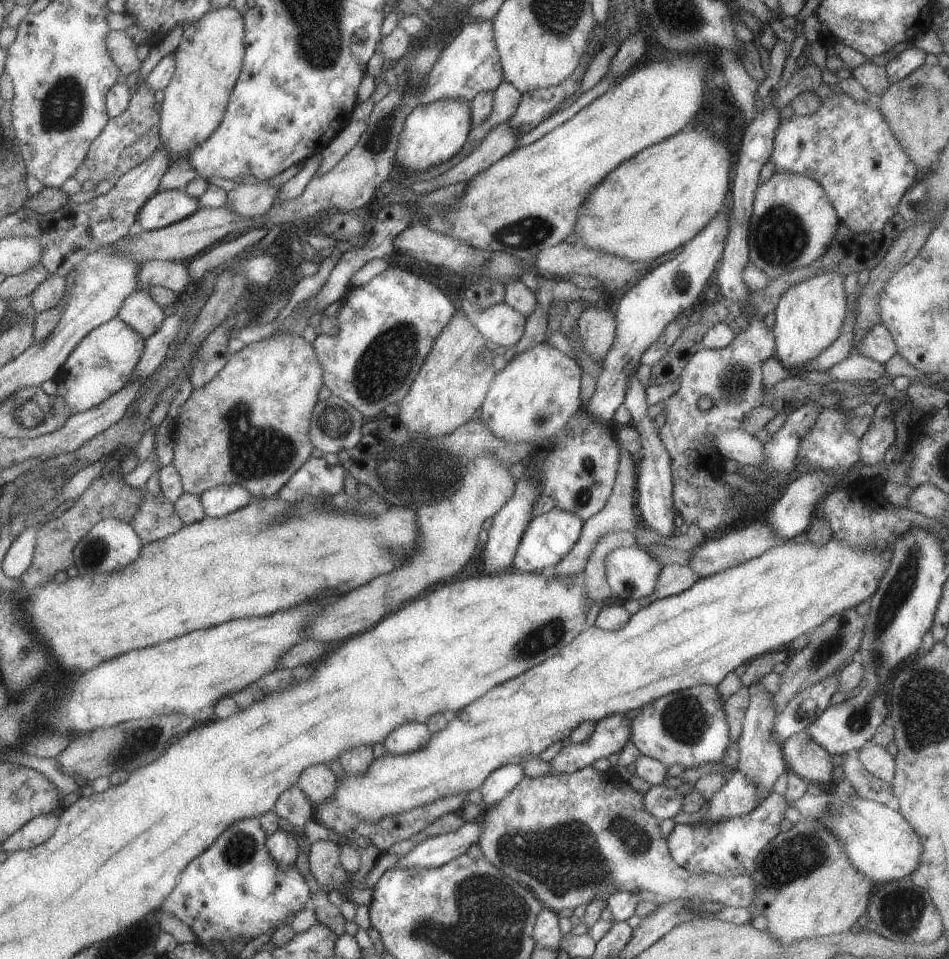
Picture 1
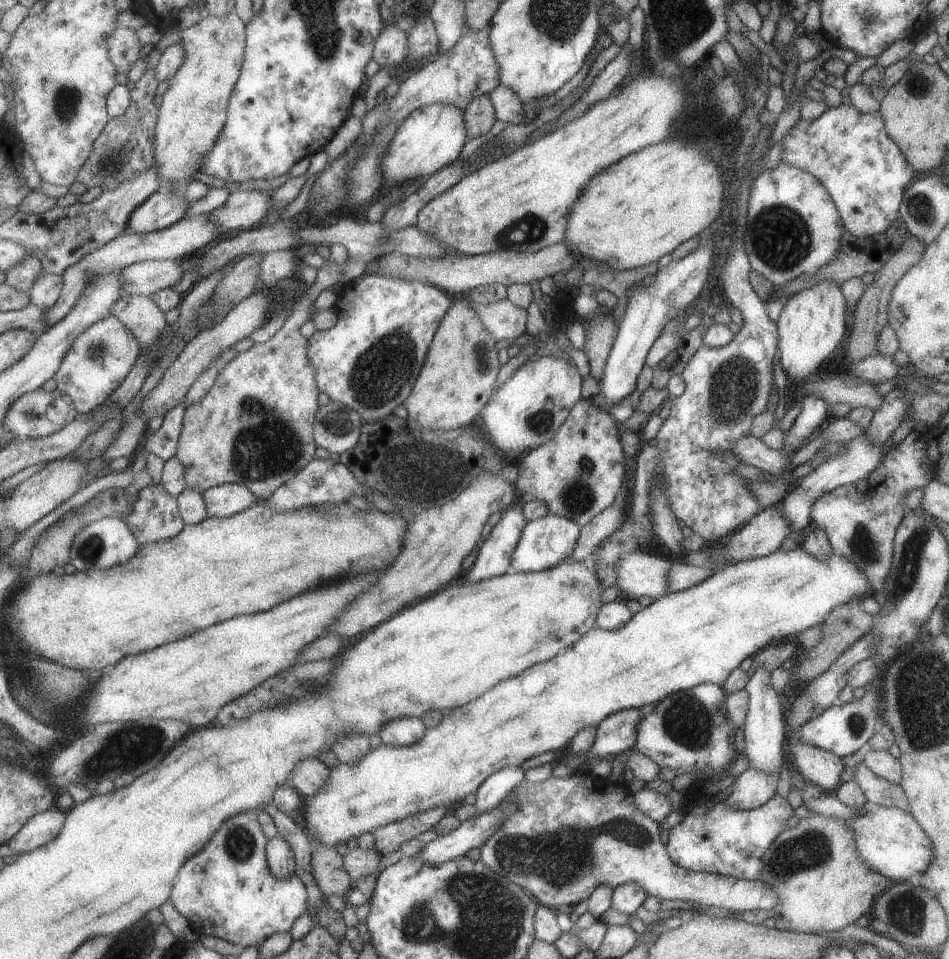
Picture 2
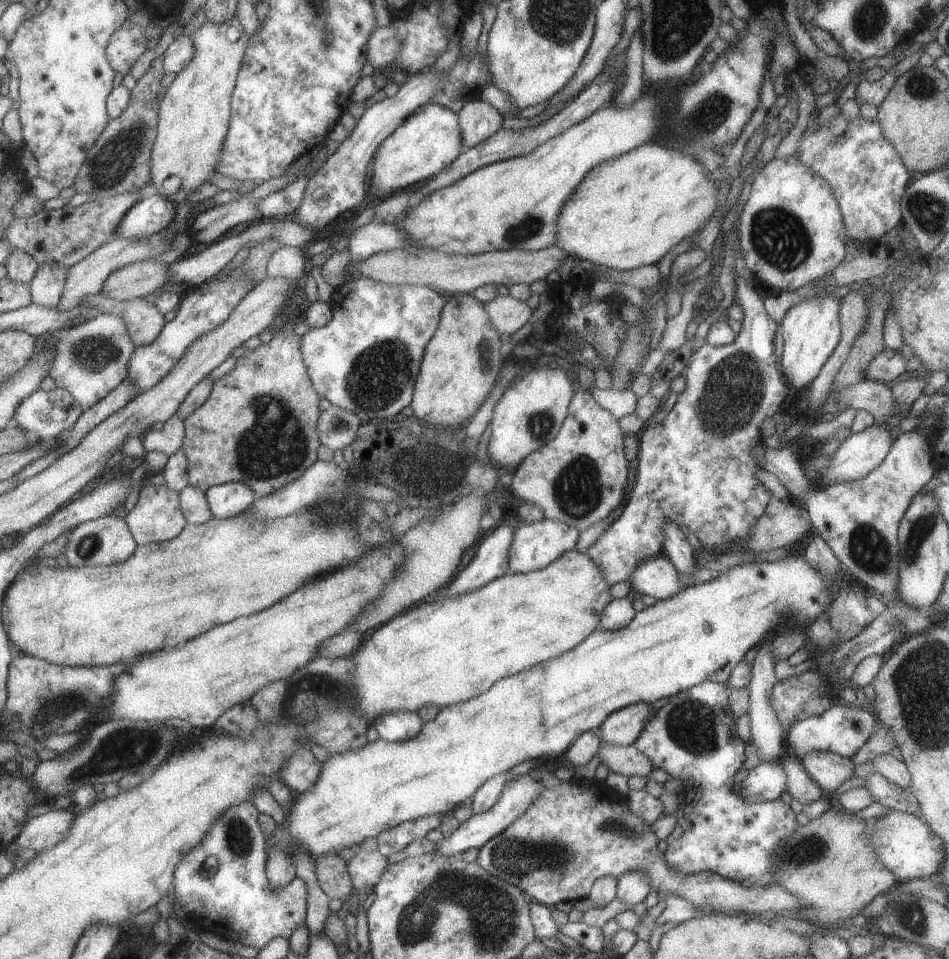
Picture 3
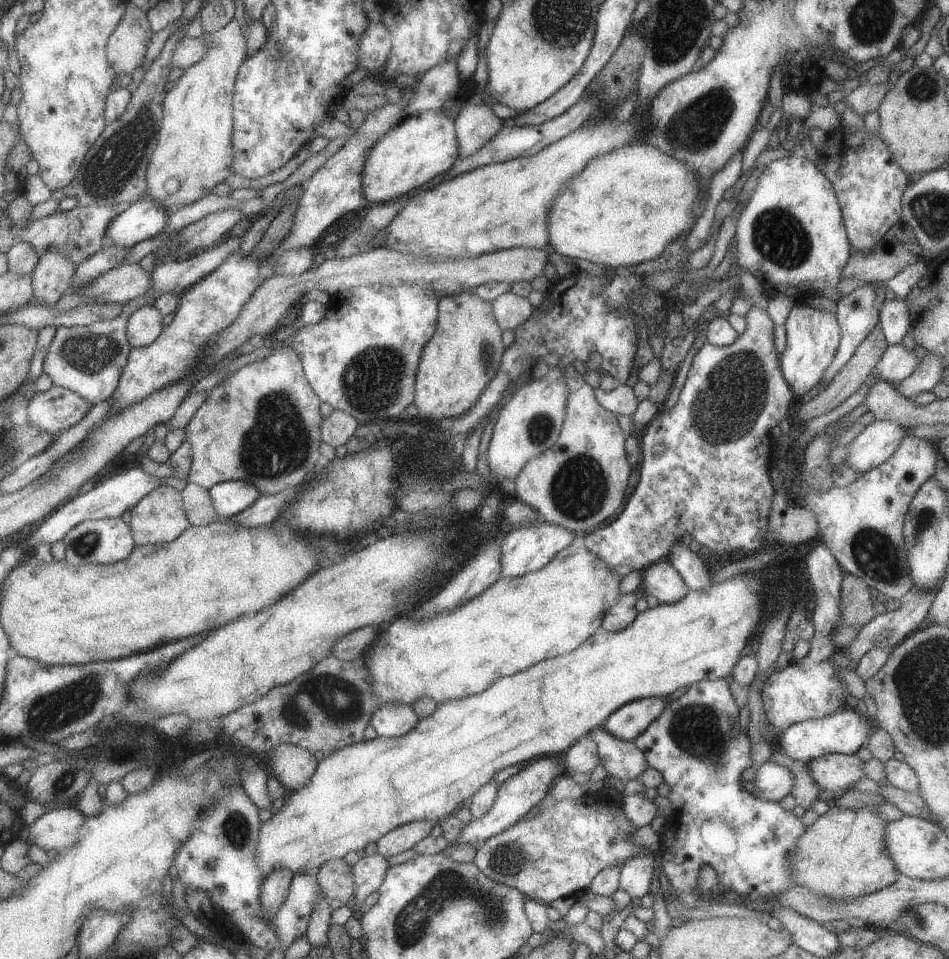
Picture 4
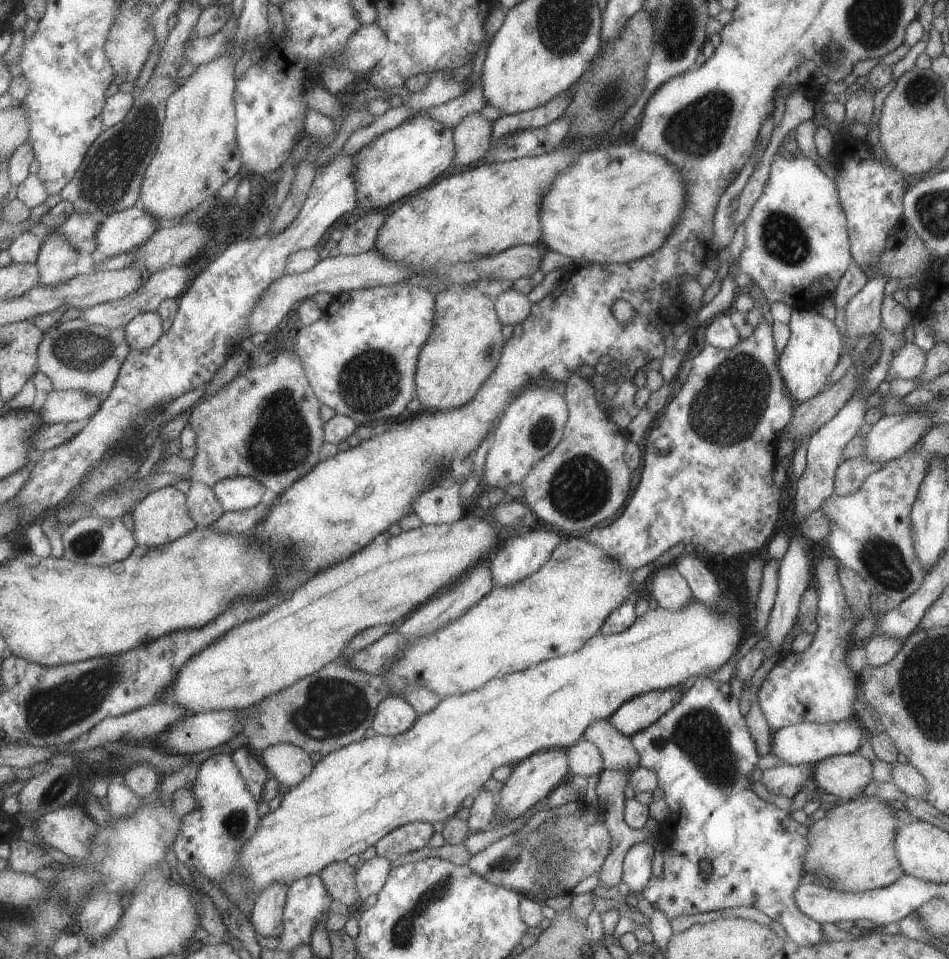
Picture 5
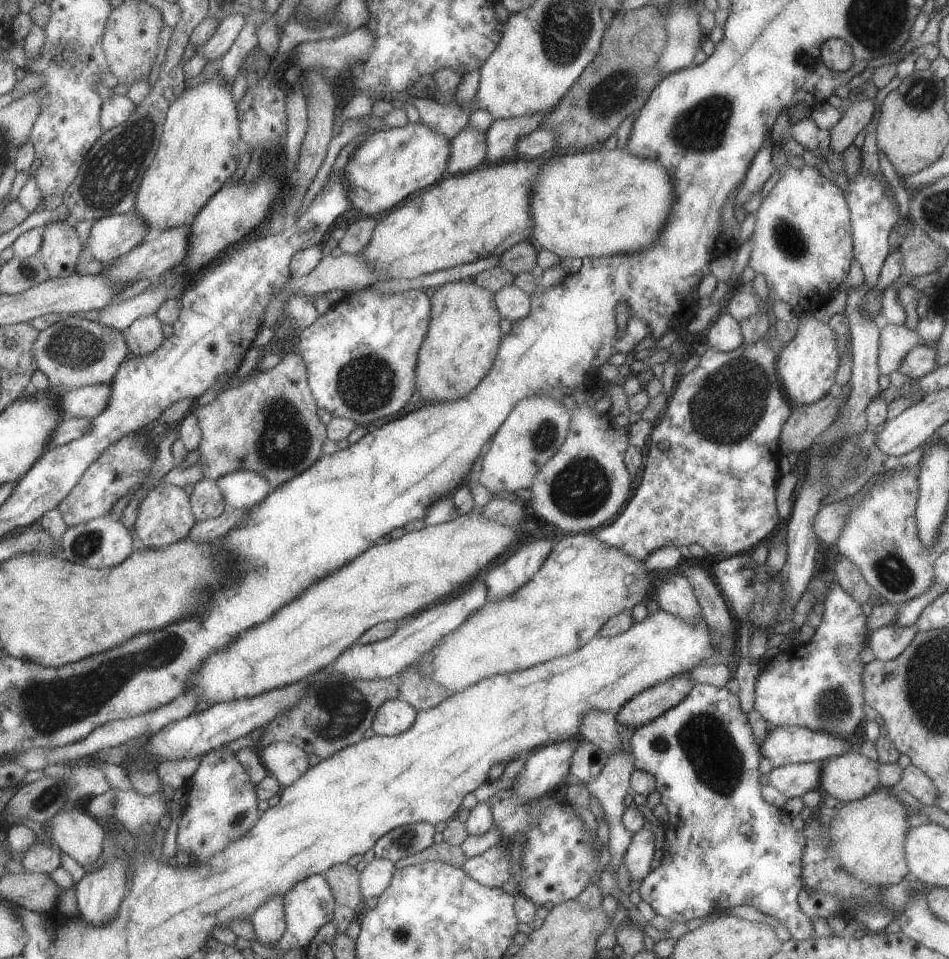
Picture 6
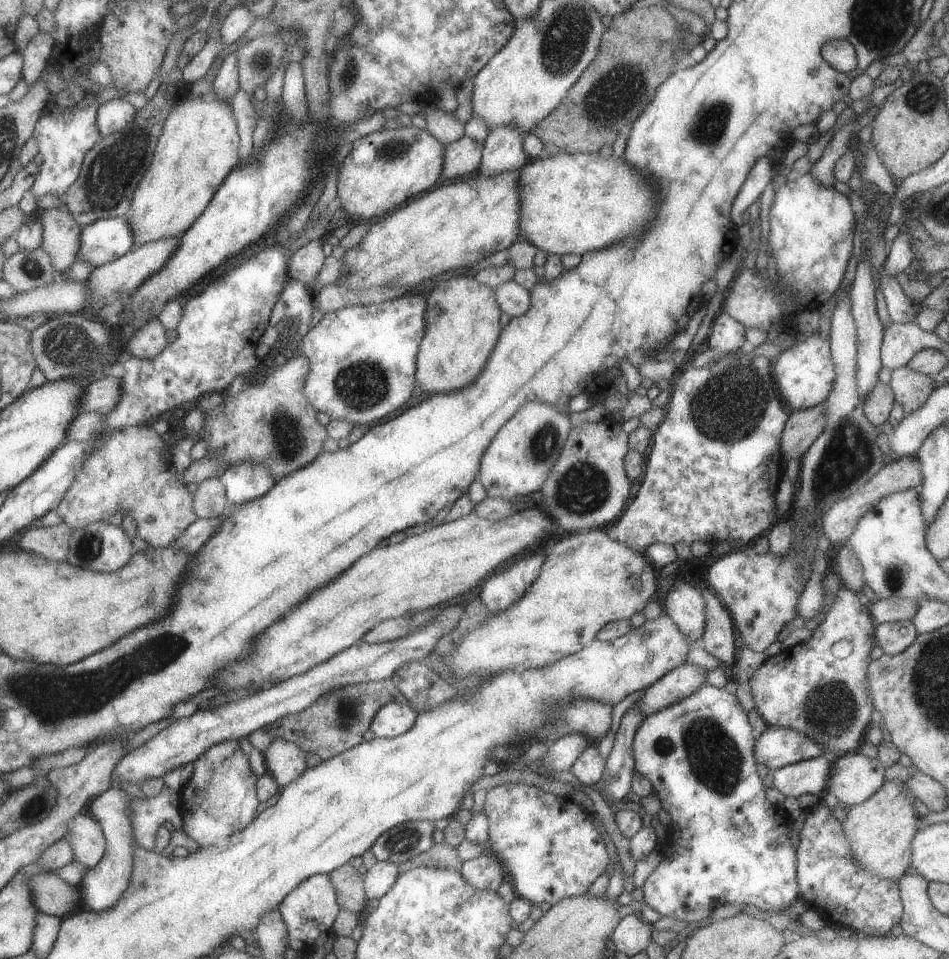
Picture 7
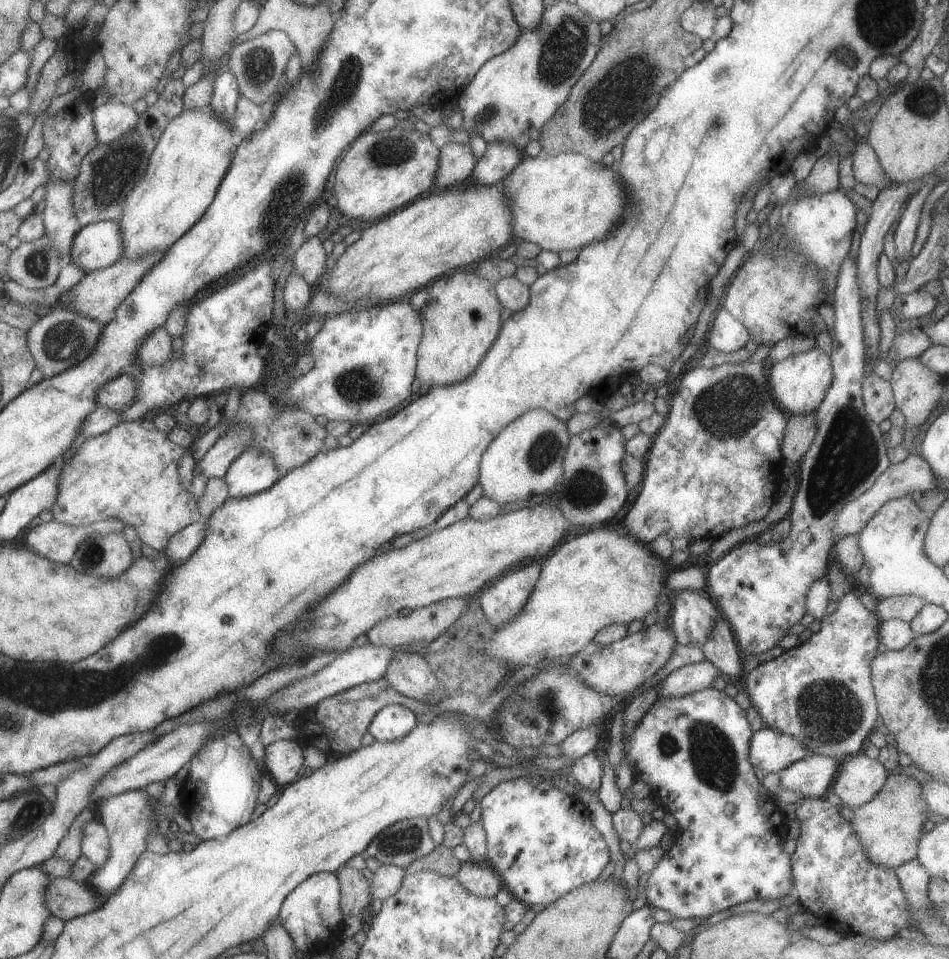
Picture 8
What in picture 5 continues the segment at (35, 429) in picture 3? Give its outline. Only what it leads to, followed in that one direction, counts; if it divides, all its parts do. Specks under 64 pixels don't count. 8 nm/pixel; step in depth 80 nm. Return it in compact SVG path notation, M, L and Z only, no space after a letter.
M51 390L38 410L39 422L54 425L60 422L85 422L100 407L99 397L82 390Z

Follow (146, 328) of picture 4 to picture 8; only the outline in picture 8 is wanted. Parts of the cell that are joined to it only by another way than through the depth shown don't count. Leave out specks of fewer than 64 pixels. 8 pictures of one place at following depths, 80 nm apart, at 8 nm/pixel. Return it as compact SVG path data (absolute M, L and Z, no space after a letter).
M164 327L154 329L139 345L137 360L147 366L163 365L172 357L172 336Z

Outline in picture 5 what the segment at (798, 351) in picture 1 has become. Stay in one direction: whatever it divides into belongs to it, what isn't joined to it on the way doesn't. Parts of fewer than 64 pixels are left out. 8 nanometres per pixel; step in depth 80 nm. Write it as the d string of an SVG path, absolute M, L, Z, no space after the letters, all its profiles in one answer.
M792 308L788 328L790 335L778 356L777 366L787 392L794 404L798 404L812 399L828 386L829 372L837 364L842 351L841 334L833 322L813 308Z

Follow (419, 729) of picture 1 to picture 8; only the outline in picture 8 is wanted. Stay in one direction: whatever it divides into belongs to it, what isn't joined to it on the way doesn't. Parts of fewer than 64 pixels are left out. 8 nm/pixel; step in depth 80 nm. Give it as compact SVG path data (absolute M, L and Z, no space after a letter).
M387 705L373 716L367 732L375 741L391 742L403 738L417 724L414 712L407 707Z

